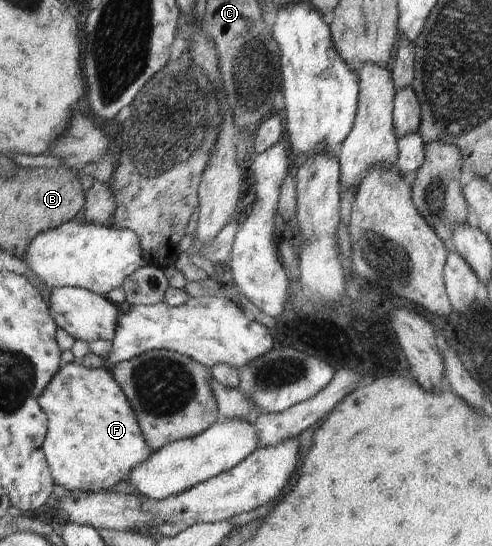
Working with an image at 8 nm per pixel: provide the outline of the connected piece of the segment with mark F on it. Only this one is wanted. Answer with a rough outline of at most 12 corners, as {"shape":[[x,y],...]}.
{"shape":[[110,369],[39,395],[55,484],[113,488],[151,456]]}

